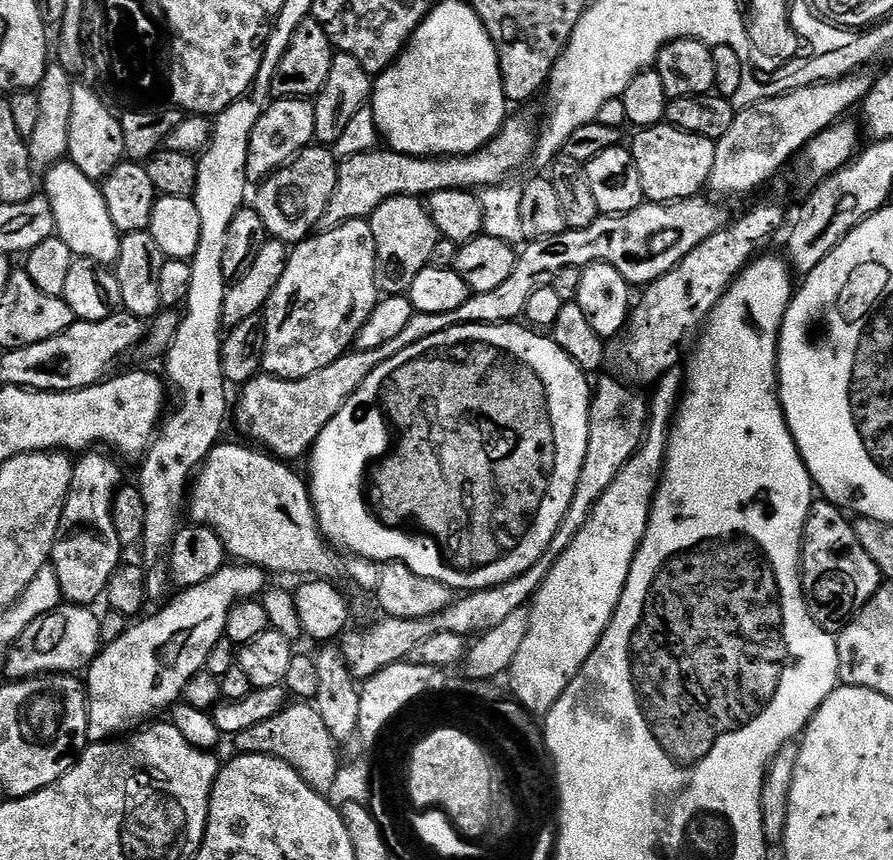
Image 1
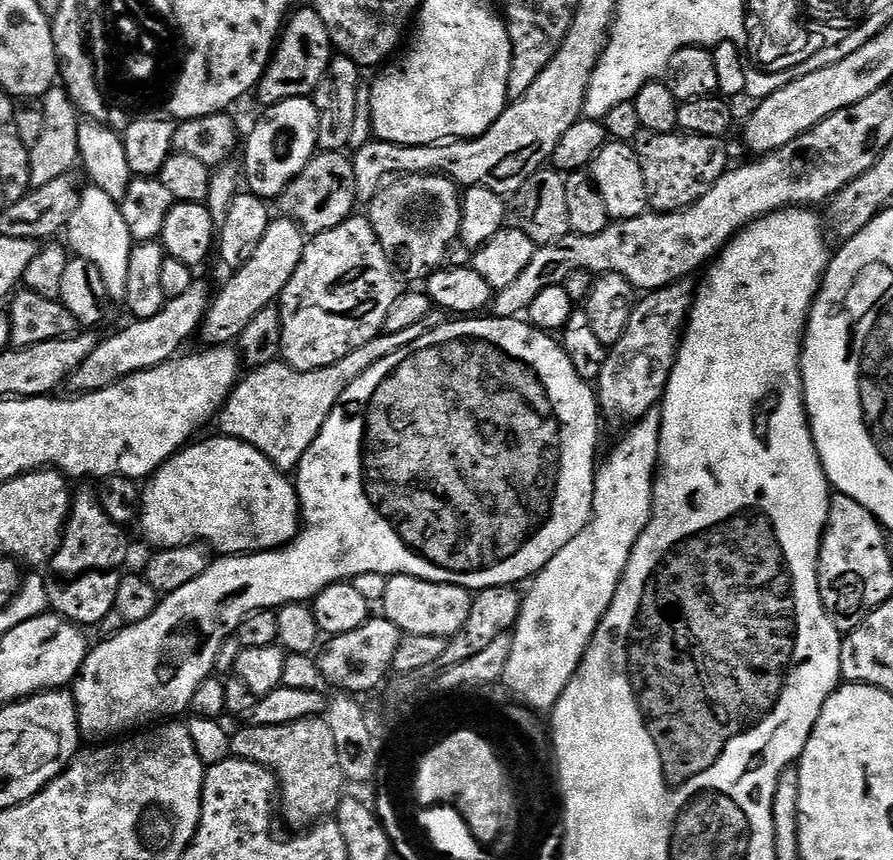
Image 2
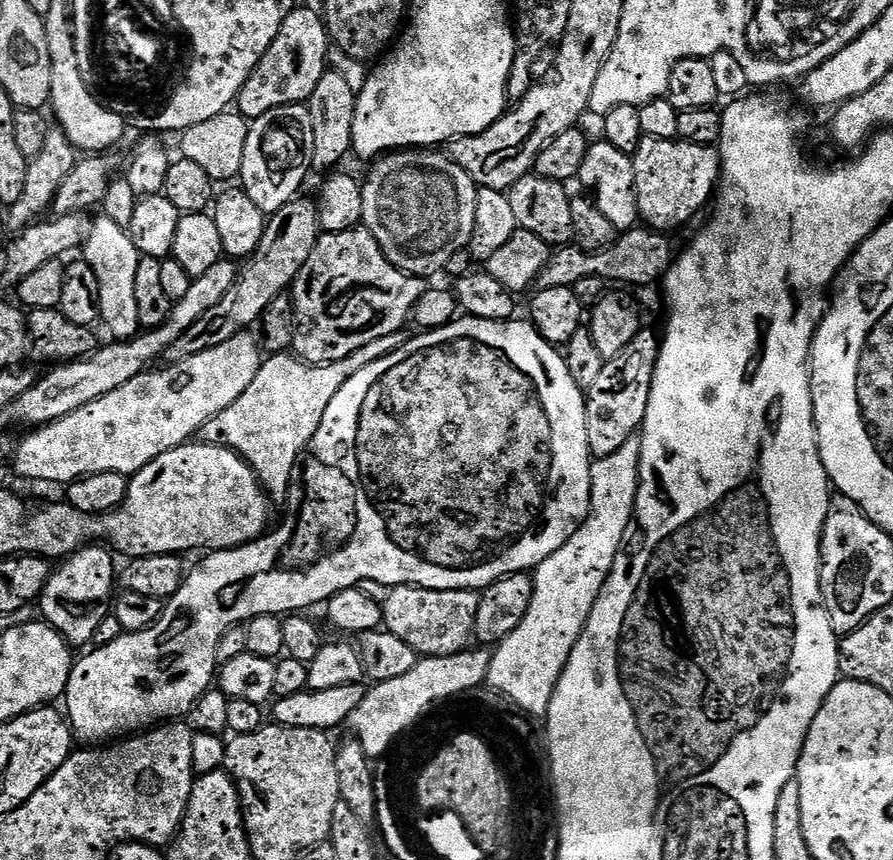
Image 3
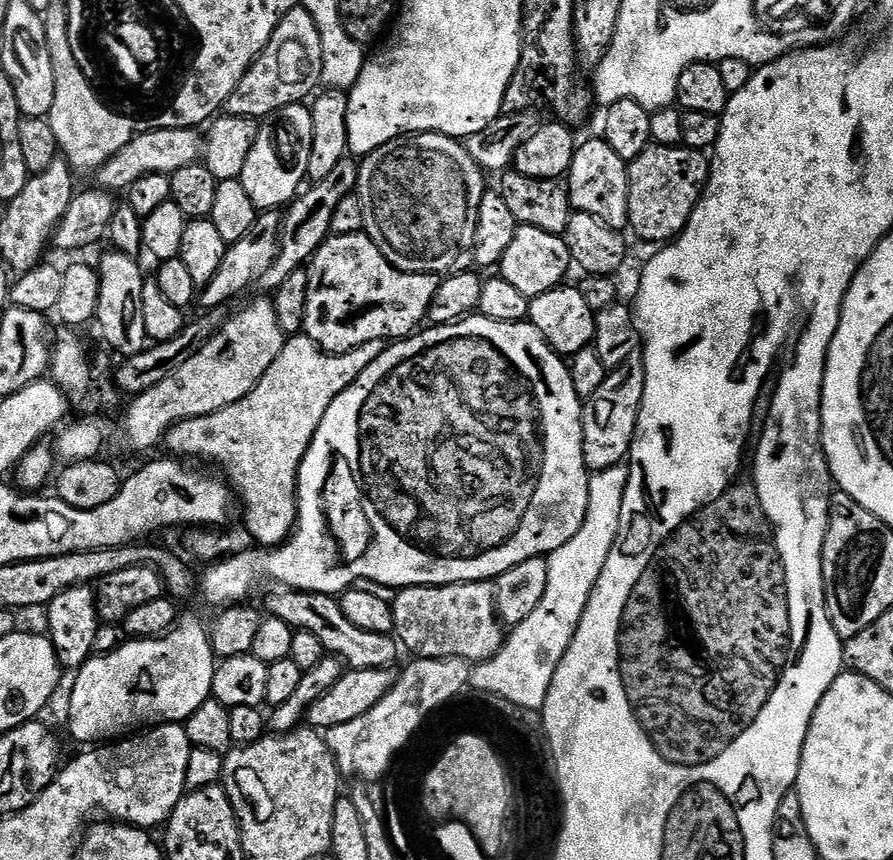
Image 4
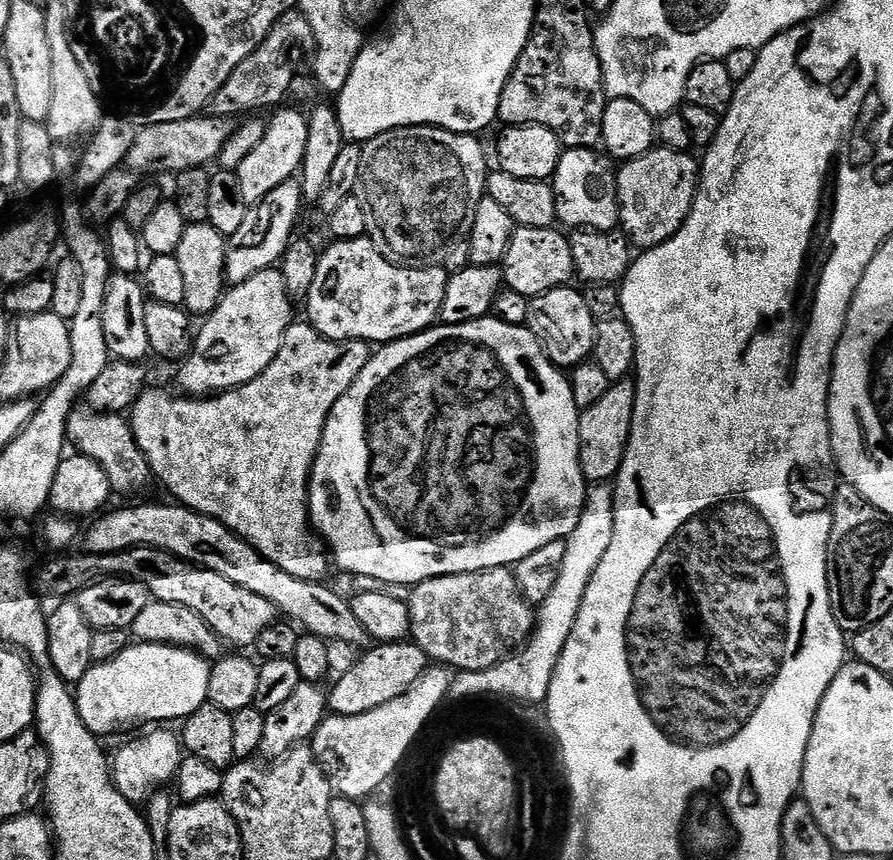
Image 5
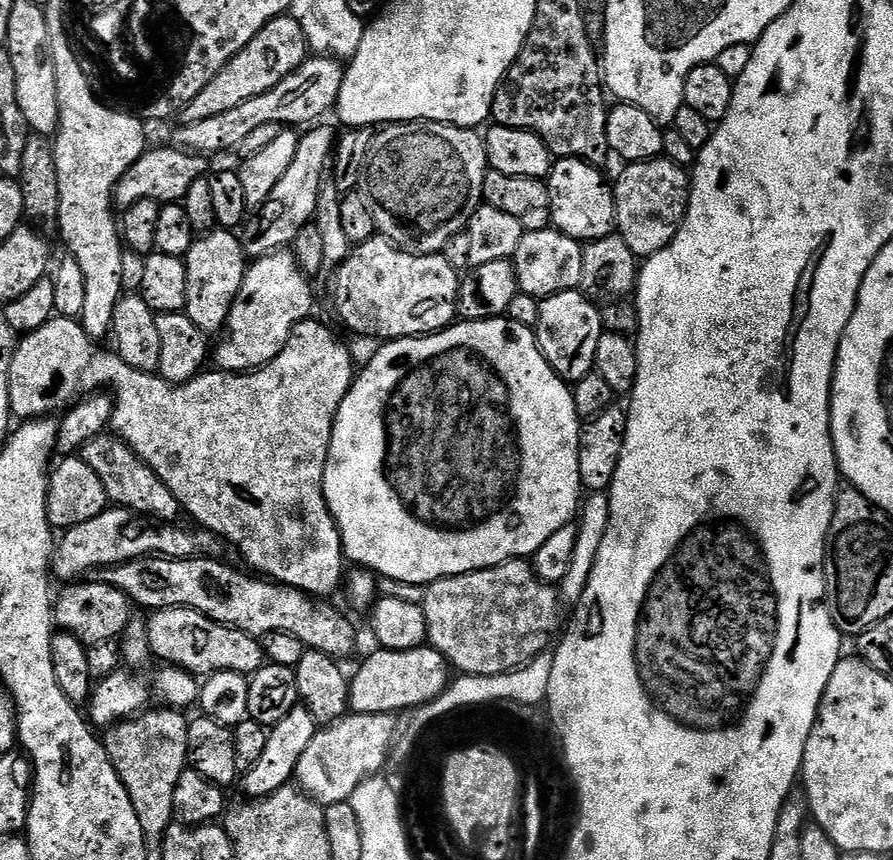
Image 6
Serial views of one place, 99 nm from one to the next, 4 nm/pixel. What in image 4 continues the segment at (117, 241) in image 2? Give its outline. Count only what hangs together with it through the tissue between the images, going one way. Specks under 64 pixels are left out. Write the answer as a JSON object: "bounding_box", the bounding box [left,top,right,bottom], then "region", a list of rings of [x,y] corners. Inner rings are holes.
{"bounding_box":[95,250,149,357],"region":[[[115,250],[108,253],[98,263],[100,289],[98,290],[98,310],[95,323],[100,324],[100,336],[121,357],[133,356],[144,351],[149,343],[146,322],[142,322],[142,286],[146,273],[136,265],[131,256]]]}

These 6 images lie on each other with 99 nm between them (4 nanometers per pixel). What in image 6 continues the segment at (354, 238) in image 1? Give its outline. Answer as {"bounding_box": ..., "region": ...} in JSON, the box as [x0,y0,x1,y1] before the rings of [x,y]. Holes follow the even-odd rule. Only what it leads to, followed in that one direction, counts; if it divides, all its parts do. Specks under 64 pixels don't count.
{"bounding_box":[332,234,462,342],"region":[[[377,234],[365,244],[355,245],[333,276],[336,277],[332,280],[332,304],[341,322],[360,336],[377,336],[380,342],[402,340],[405,336],[427,336],[430,332],[441,332],[457,319],[456,303],[462,276],[444,254],[416,256]]]}

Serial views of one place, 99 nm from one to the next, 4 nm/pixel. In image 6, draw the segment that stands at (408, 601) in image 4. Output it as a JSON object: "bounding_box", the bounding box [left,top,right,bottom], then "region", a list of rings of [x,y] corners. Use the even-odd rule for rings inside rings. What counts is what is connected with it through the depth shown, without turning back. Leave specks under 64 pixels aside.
{"bounding_box":[422,558,562,676],"region":[[[517,558],[477,572],[434,581],[427,585],[422,607],[426,614],[428,644],[437,648],[455,671],[457,668],[457,673],[465,676],[497,676],[514,668],[523,668],[540,653],[549,651],[562,628],[560,604],[561,593],[553,585],[539,580],[527,559]]]}

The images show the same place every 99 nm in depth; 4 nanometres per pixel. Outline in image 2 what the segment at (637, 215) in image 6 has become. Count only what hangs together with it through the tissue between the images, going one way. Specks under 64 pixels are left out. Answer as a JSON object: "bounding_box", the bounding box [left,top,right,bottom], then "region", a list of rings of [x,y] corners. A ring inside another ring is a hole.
{"bounding_box":[634,131,730,212],"region":[[[679,131],[661,136],[641,134],[636,137],[634,147],[642,166],[642,178],[646,182],[648,207],[653,212],[677,212],[688,208],[730,167],[728,148],[721,138],[690,136]]]}

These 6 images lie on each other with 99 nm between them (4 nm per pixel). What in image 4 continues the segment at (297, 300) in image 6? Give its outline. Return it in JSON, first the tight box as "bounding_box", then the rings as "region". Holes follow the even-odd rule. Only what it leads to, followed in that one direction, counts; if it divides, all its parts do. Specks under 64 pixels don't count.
{"bounding_box":[124,299,286,452],"region":[[[271,299],[256,300],[225,319],[219,332],[194,354],[174,374],[162,378],[158,386],[150,386],[148,390],[131,397],[132,405],[124,416],[124,432],[128,435],[128,444],[138,451],[144,452],[167,437],[168,429],[180,420],[198,418],[206,414],[214,414],[250,394],[254,386],[270,370],[270,362],[278,358],[282,350],[286,334],[282,326],[278,326],[278,314],[274,314]]]}

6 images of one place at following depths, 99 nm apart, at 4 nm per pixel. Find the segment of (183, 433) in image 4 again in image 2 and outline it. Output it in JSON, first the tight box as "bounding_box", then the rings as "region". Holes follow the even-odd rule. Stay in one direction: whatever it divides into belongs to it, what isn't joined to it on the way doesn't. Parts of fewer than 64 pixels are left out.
{"bounding_box":[219,310,445,473],"region":[[[433,310],[426,318],[422,318],[422,322],[409,326],[407,330],[398,330],[398,334],[384,332],[366,342],[366,346],[346,354],[346,358],[318,370],[299,372],[283,362],[251,369],[233,388],[220,409],[219,431],[254,446],[281,472],[291,473],[299,466],[306,450],[310,450],[314,438],[318,438],[326,418],[354,378],[374,366],[374,362],[410,346],[410,342],[418,342],[418,338],[422,338],[426,332],[440,328],[445,322],[445,313]]]}

